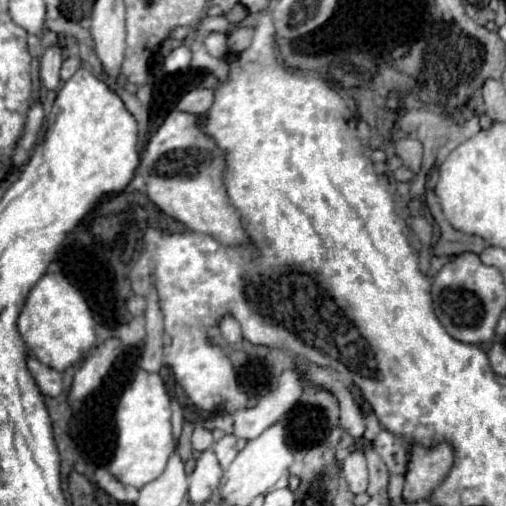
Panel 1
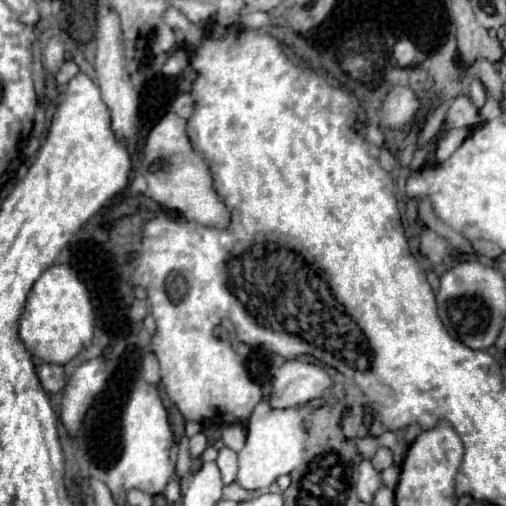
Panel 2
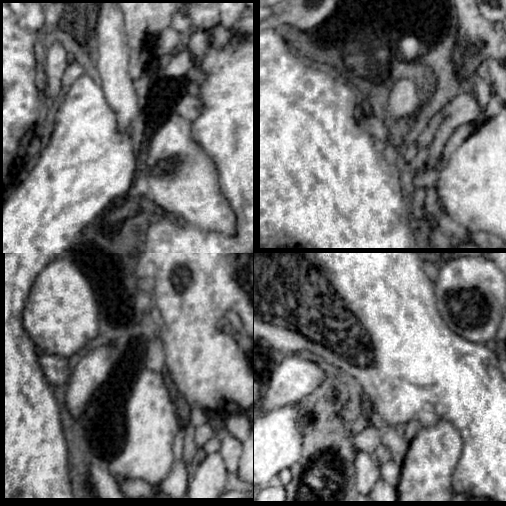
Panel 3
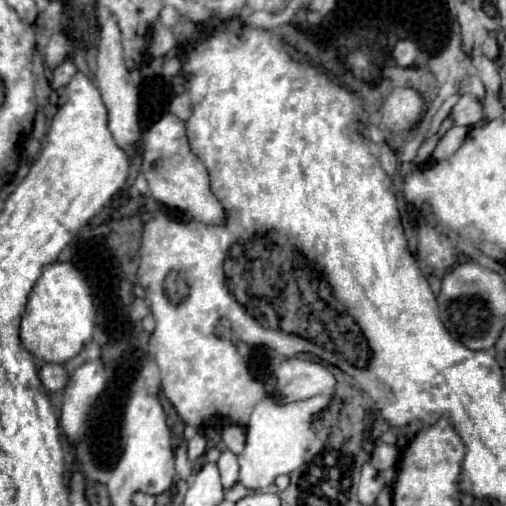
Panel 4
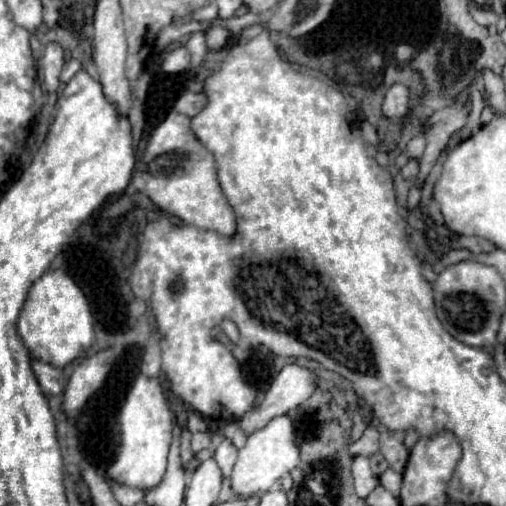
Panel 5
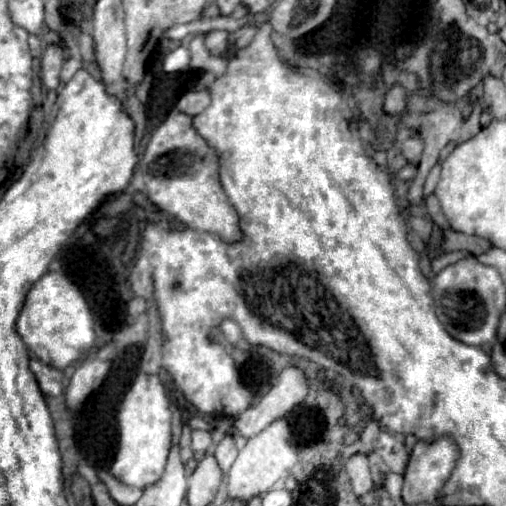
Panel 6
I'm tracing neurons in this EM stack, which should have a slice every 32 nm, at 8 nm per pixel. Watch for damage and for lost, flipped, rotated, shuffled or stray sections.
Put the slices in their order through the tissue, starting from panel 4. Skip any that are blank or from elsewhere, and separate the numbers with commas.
4, 2, 3, 5, 6, 1

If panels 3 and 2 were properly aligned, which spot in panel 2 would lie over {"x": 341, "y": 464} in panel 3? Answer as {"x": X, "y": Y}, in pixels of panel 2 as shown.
{"x": 341, "y": 470}

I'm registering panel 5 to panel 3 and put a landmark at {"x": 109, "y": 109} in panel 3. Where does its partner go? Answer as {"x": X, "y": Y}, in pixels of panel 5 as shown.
{"x": 106, "y": 106}

